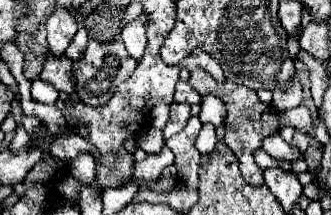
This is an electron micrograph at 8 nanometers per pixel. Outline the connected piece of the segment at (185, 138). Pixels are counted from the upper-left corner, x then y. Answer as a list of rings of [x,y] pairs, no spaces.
[[[191,117],[189,123],[185,125],[185,131],[167,139],[167,147],[175,153],[175,167],[179,171],[179,179],[191,191],[199,189],[197,169],[199,169],[201,153],[195,149],[195,139],[199,135],[201,125],[203,123],[199,123],[199,117]]]

